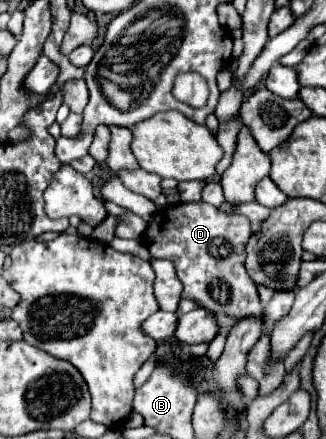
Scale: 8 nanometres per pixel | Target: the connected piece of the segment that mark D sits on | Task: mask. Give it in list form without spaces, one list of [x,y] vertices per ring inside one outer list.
[[[180,202],[156,210],[142,234],[142,242],[154,258],[164,258],[174,264],[176,276],[182,282],[182,298],[240,320],[242,316],[262,314],[256,284],[244,270],[244,248],[250,234],[250,220],[246,216],[222,212],[206,202]]]

